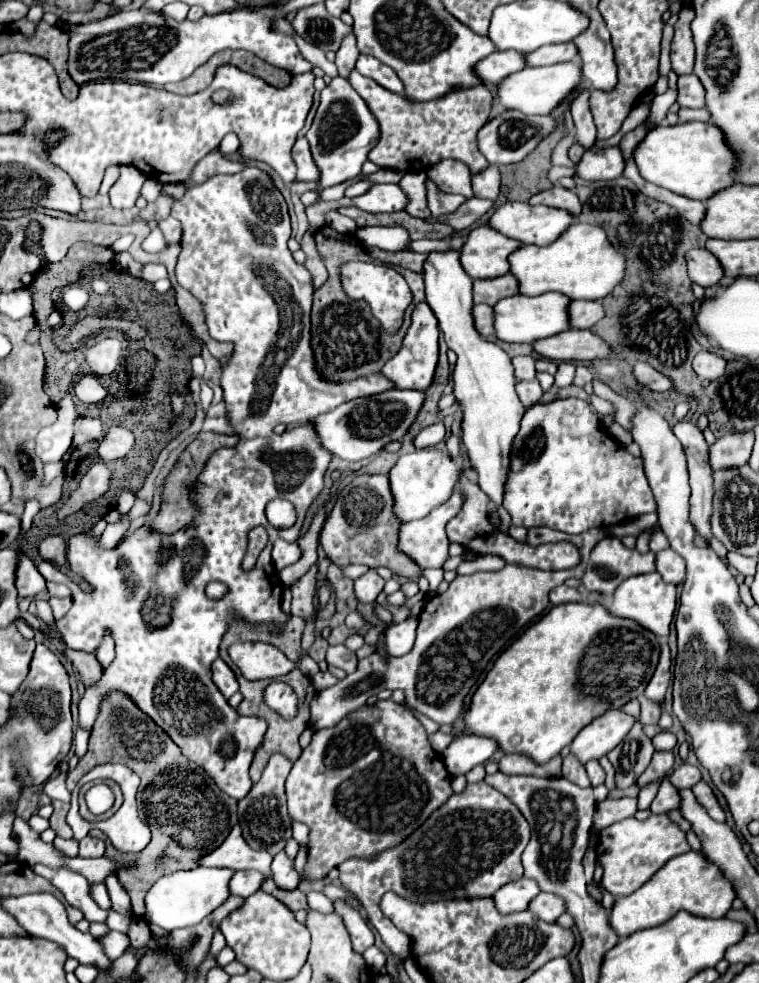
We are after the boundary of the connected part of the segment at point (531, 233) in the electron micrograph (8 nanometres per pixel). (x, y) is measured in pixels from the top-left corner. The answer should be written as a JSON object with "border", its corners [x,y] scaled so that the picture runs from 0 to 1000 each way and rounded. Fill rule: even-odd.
{"border":[[[669,205],[653,212],[643,224],[646,232],[653,236],[685,244],[688,248],[722,250],[733,244],[756,222],[735,212],[725,210],[698,210],[693,205]]]}

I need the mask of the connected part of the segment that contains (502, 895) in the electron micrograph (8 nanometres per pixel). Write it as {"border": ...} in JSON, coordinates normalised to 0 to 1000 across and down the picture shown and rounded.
{"border":[[[685,893],[680,897],[672,897],[667,899],[664,903],[659,903],[648,916],[653,920],[653,926],[659,930],[675,930],[675,928],[688,928],[696,924],[698,916],[704,911],[711,909],[711,903],[704,895],[696,895],[696,893]]]}

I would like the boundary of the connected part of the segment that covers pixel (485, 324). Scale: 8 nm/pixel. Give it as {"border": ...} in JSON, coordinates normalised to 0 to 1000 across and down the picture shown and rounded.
{"border":[[[627,309],[625,315],[622,315],[622,321],[625,321],[627,336],[632,336],[632,340],[638,344],[651,340],[651,334],[648,334],[648,311],[643,311],[643,309]]]}

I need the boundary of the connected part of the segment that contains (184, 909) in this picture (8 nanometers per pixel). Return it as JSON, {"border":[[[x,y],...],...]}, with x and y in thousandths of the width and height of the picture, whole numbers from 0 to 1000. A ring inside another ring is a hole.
{"border":[[[261,881],[256,885],[232,885],[216,889],[203,897],[203,901],[192,909],[192,938],[227,948],[232,944],[245,944],[261,940],[269,932],[285,926],[300,911],[300,895],[306,893],[306,885],[300,883],[271,883]]]}

